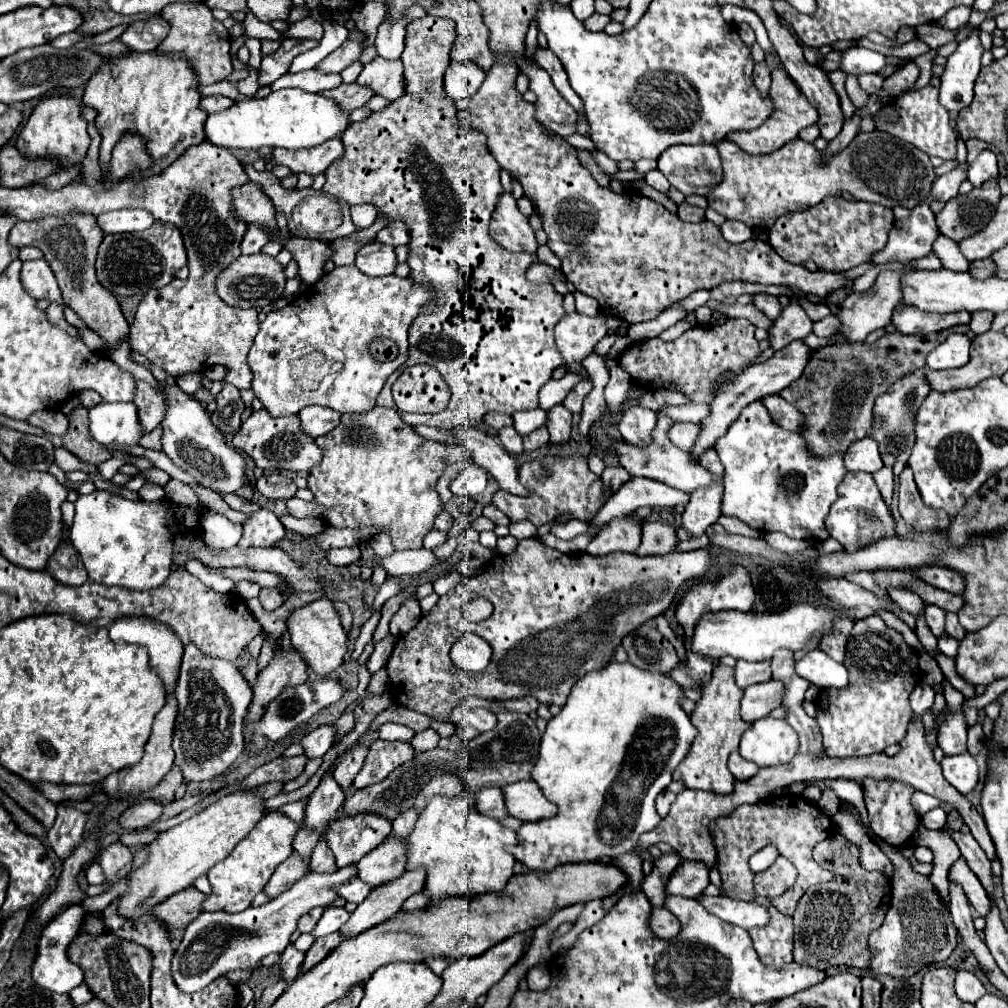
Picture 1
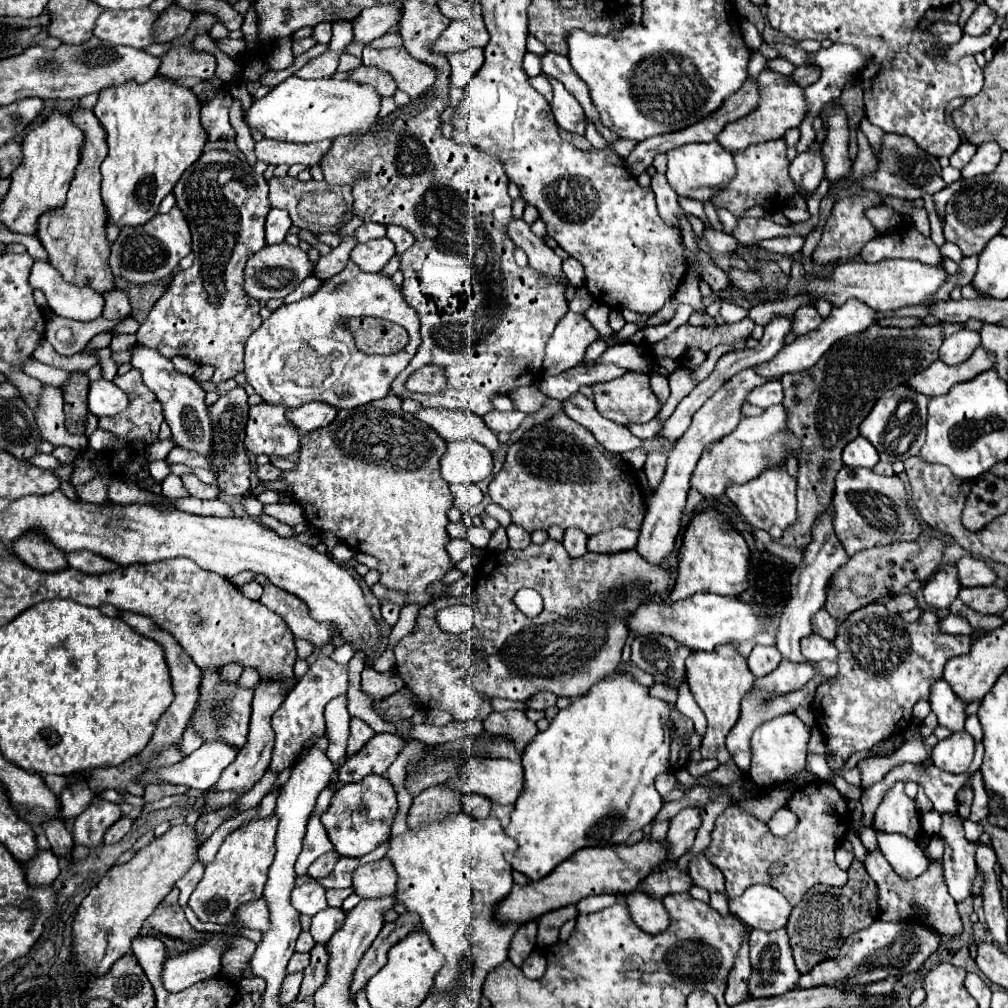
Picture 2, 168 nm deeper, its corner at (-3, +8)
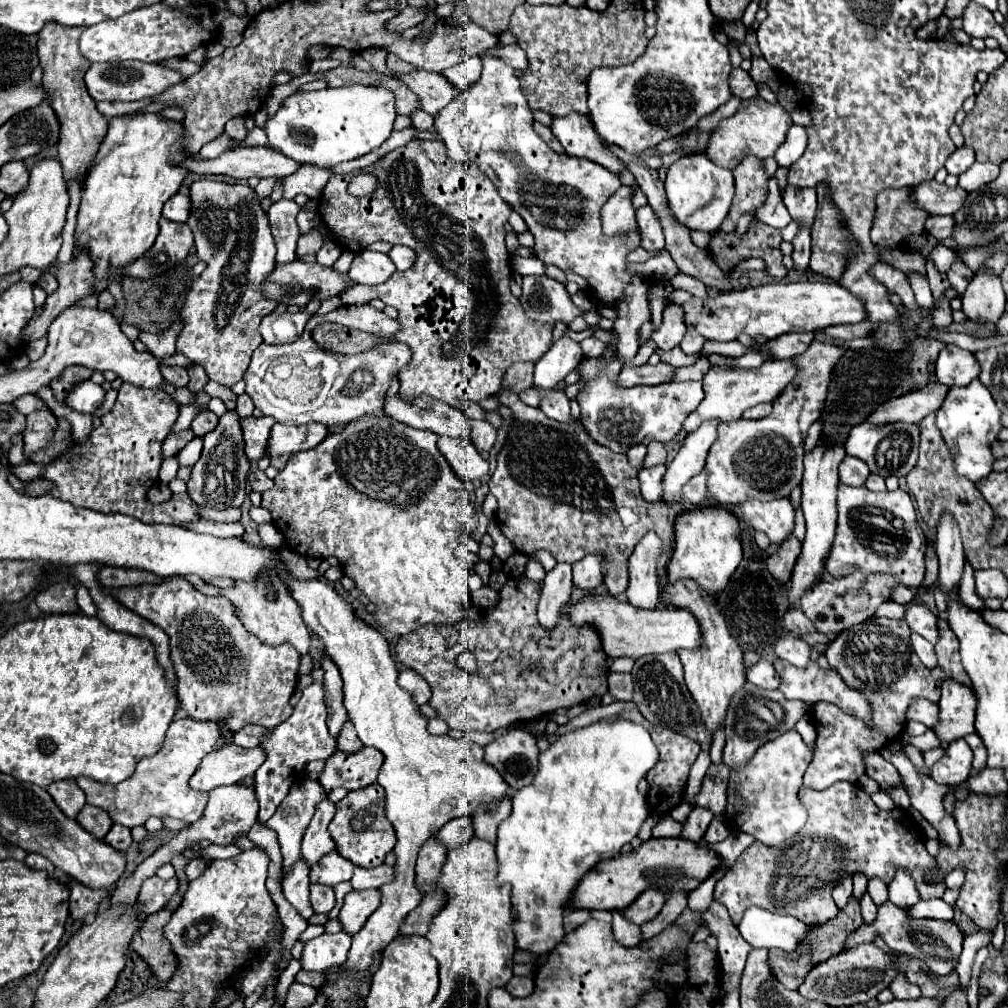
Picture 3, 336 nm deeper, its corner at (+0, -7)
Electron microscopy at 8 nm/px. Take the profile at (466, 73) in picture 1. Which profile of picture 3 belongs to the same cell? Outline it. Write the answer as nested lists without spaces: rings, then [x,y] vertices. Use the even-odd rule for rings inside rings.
[[[467,57],[461,63],[443,71],[443,75],[453,83],[457,89],[465,91],[481,77],[481,57]]]

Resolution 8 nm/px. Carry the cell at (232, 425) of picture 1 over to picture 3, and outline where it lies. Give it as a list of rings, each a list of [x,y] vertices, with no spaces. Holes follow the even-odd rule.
[[[227,411],[215,431],[203,437],[203,453],[201,459],[193,465],[191,477],[187,481],[187,493],[199,507],[239,507],[245,499],[245,483],[249,473],[249,459],[243,451],[243,433],[241,433],[241,417],[235,411]]]

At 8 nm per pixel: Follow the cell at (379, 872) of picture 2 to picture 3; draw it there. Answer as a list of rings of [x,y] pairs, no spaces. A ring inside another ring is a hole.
[[[377,889],[347,893],[345,903],[337,915],[341,931],[347,935],[359,933],[369,915],[379,907],[379,903],[381,903],[381,893]]]

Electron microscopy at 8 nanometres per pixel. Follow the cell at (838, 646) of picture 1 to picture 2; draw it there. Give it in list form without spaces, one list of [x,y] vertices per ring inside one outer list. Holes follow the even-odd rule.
[[[824,608],[820,612],[816,612],[816,620],[812,620],[812,628],[814,628],[814,634],[818,634],[830,642],[838,634],[838,622]]]

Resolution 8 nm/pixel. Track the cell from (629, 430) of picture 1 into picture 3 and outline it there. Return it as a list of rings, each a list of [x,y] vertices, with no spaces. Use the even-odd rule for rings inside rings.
[[[605,355],[583,359],[577,369],[581,373],[581,381],[587,381],[577,395],[577,403],[581,407],[581,423],[589,437],[613,453],[627,453],[633,445],[639,443],[647,445],[651,441],[671,441],[681,431],[685,417],[697,407],[697,403],[701,403],[705,395],[699,381],[671,381],[653,387],[621,387],[617,385],[621,363],[617,359],[605,359]]]

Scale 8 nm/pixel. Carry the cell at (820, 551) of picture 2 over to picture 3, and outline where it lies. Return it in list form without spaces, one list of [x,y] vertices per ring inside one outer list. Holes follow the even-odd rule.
[[[819,439],[813,451],[805,455],[805,473],[801,481],[801,491],[803,491],[801,509],[803,509],[805,523],[807,523],[807,535],[803,541],[803,551],[795,563],[793,577],[791,577],[791,589],[789,589],[791,601],[799,601],[801,595],[805,595],[805,591],[809,591],[809,587],[817,581],[817,575],[825,571],[823,559],[829,553],[835,525],[837,525],[837,503],[835,503],[837,485],[839,485],[837,467],[843,459],[845,459],[845,447],[841,443],[829,443],[825,439]]]

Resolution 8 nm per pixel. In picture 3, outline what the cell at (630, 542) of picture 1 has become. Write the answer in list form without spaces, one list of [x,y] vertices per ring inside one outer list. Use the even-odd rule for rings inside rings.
[[[587,555],[573,563],[573,587],[579,591],[595,591],[601,585],[601,559],[599,555]]]

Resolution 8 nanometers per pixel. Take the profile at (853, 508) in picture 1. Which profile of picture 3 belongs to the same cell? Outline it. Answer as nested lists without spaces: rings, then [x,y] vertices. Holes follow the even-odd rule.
[[[839,483],[839,493],[837,493],[837,533],[835,541],[831,545],[829,555],[825,557],[825,571],[833,577],[845,577],[853,571],[861,571],[863,575],[871,573],[885,573],[895,577],[897,583],[905,587],[919,587],[923,577],[925,577],[925,535],[917,523],[915,507],[907,491],[897,489],[897,491],[881,491],[873,493],[867,487],[851,487]]]

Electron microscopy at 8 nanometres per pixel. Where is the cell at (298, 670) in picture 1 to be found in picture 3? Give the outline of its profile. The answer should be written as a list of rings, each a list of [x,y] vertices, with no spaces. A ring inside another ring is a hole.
[[[241,785],[215,787],[213,791],[209,791],[209,803],[207,803],[207,809],[205,809],[203,819],[197,821],[197,823],[193,823],[189,829],[179,831],[173,841],[161,845],[151,857],[147,857],[147,859],[135,869],[135,873],[133,873],[129,879],[121,881],[121,883],[117,885],[117,889],[115,889],[115,893],[113,893],[113,899],[111,899],[112,905],[133,905],[137,900],[137,893],[139,893],[141,883],[143,883],[147,877],[153,877],[155,871],[157,871],[161,865],[169,863],[171,857],[173,857],[177,851],[179,851],[179,853],[185,851],[185,847],[187,847],[189,841],[209,839],[209,841],[215,843],[215,845],[223,845],[223,847],[225,847],[225,845],[233,845],[235,839],[245,837],[245,835],[249,833],[249,829],[251,829],[253,823],[257,821],[257,811],[259,811],[259,807],[257,807],[257,797],[255,797],[255,789],[253,789],[253,787],[241,787]]]

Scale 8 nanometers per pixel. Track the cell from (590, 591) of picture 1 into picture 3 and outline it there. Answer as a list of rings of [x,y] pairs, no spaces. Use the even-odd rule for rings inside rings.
[[[509,577],[509,579],[507,579],[507,583],[505,583],[505,585],[503,585],[503,589],[501,589],[501,591],[499,591],[499,597],[501,597],[501,601],[499,601],[499,607],[495,607],[495,609],[487,609],[487,611],[485,611],[485,613],[483,613],[483,619],[481,619],[481,621],[465,621],[465,623],[459,623],[459,625],[457,625],[457,627],[421,627],[421,631],[413,631],[413,633],[409,633],[409,635],[405,635],[405,637],[401,637],[401,639],[399,639],[399,643],[397,643],[397,649],[395,649],[395,651],[397,651],[397,659],[399,659],[399,661],[401,661],[401,663],[403,663],[403,665],[405,665],[405,667],[409,667],[409,669],[413,669],[413,671],[417,671],[417,673],[419,673],[419,675],[421,675],[421,677],[423,677],[423,679],[425,679],[425,681],[427,681],[427,683],[429,683],[429,685],[431,685],[431,691],[433,691],[433,697],[431,697],[431,701],[429,701],[429,705],[433,705],[433,707],[435,707],[435,709],[437,709],[437,713],[439,713],[439,717],[441,717],[441,719],[443,719],[443,721],[445,721],[445,723],[447,723],[447,725],[449,725],[449,727],[451,727],[451,729],[459,729],[459,731],[463,731],[463,733],[469,733],[469,731],[497,731],[497,729],[501,729],[501,727],[507,727],[507,725],[511,725],[511,723],[515,723],[515,721],[533,721],[533,719],[539,719],[539,717],[545,717],[545,715],[549,715],[549,713],[551,713],[551,711],[555,711],[555,709],[559,709],[559,707],[569,707],[569,705],[577,705],[577,703],[581,703],[581,701],[585,701],[585,699],[589,699],[589,697],[591,697],[591,695],[595,695],[595,693],[597,693],[597,695],[605,695],[605,693],[607,693],[607,657],[605,657],[605,653],[603,653],[603,649],[601,649],[601,641],[599,641],[599,635],[597,635],[597,633],[595,633],[595,629],[593,629],[593,627],[583,627],[583,629],[577,629],[577,627],[573,627],[573,623],[571,623],[571,621],[569,621],[569,615],[567,615],[567,609],[569,609],[569,605],[571,605],[571,601],[569,601],[569,603],[567,603],[567,605],[565,605],[565,609],[563,609],[563,613],[561,613],[561,617],[559,617],[559,625],[557,625],[557,627],[555,627],[555,629],[553,629],[553,631],[545,631],[545,629],[543,629],[543,627],[541,627],[541,625],[539,625],[539,621],[537,621],[537,613],[535,613],[535,611],[537,611],[537,601],[539,601],[539,593],[541,593],[541,583],[535,583],[535,581],[531,581],[531,579],[527,579],[527,577]],[[461,643],[463,643],[463,645],[465,645],[465,647],[467,647],[467,649],[471,649],[471,651],[473,651],[473,653],[475,653],[475,659],[477,659],[477,667],[479,667],[479,671],[477,671],[477,673],[473,673],[473,675],[469,675],[469,677],[463,677],[463,669],[461,669],[461,667],[459,667],[459,663],[457,663],[457,657],[459,657],[459,655],[461,655]]]

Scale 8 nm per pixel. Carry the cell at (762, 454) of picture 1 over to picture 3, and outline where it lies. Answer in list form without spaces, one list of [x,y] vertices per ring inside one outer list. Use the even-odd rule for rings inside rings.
[[[789,499],[775,501],[745,501],[739,505],[741,517],[755,529],[763,531],[773,543],[781,543],[787,535],[793,533],[795,511]]]

